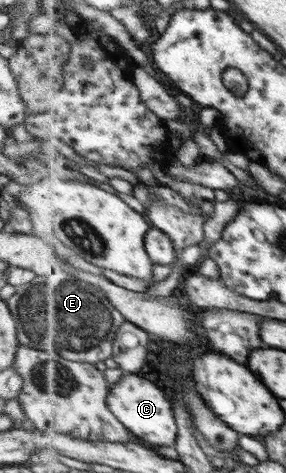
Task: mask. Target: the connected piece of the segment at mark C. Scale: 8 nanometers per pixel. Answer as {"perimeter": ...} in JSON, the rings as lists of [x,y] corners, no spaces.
{"perimeter":[[[130,374],[115,384],[110,392],[108,403],[115,416],[138,438],[155,446],[175,446],[179,438],[179,427],[173,403],[157,383]]]}

